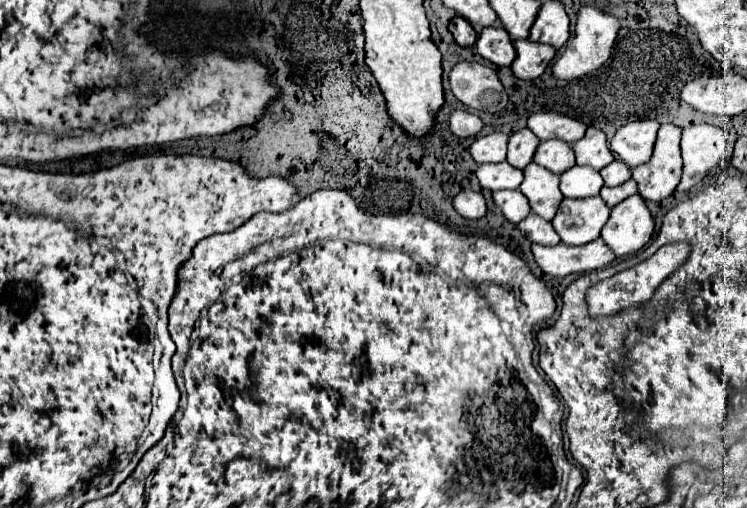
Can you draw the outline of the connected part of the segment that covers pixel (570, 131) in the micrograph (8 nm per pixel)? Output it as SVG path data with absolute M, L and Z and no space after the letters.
M538 112L538 114L532 114L528 118L528 128L540 140L558 138L558 140L568 142L564 136L578 136L578 138L582 138L588 126L578 122L578 120L574 120L574 118L556 114L556 112Z

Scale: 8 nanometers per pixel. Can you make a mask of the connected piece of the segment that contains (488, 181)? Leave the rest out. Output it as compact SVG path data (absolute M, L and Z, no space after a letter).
M508 162L482 164L482 166L478 166L476 176L480 180L480 186L486 188L486 190L492 190L492 192L496 192L496 190L516 190L524 180L522 170L516 170Z

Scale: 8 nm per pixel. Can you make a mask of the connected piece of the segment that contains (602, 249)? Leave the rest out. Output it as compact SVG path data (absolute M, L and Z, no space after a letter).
M602 238L584 246L566 246L562 242L556 246L532 244L532 254L542 272L550 276L568 276L600 270L616 258Z

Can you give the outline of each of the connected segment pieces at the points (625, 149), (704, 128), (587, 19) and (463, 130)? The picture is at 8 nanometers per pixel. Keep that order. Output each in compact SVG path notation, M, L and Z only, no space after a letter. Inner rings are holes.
M656 120L630 122L614 134L610 148L622 162L626 162L630 168L636 168L650 160L658 128L660 124Z
M694 124L684 128L682 134L682 180L678 192L684 192L698 184L708 170L716 168L724 156L726 142L720 128L710 124Z
M582 6L578 10L574 38L570 38L566 42L564 52L554 60L554 66L552 66L554 76L558 76L562 80L576 80L576 78L582 78L582 76L598 70L610 58L618 30L620 30L620 22L616 16L604 12L596 6Z
M454 110L448 118L448 126L454 136L476 136L482 130L482 120L466 110Z

